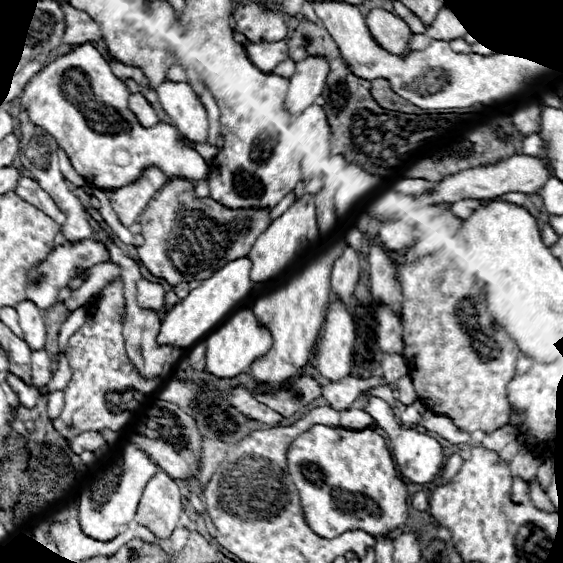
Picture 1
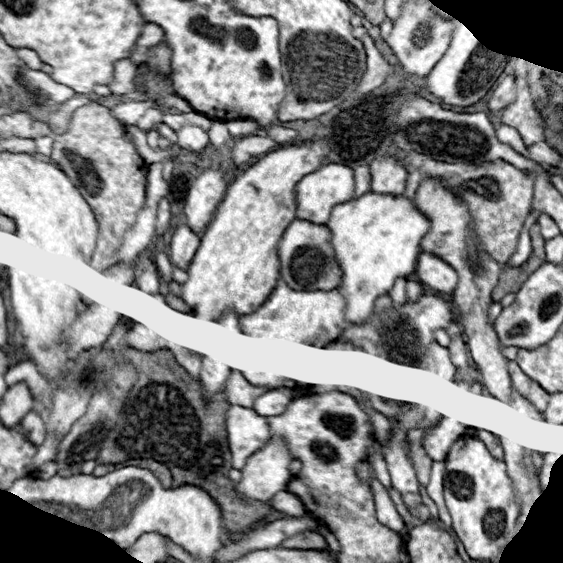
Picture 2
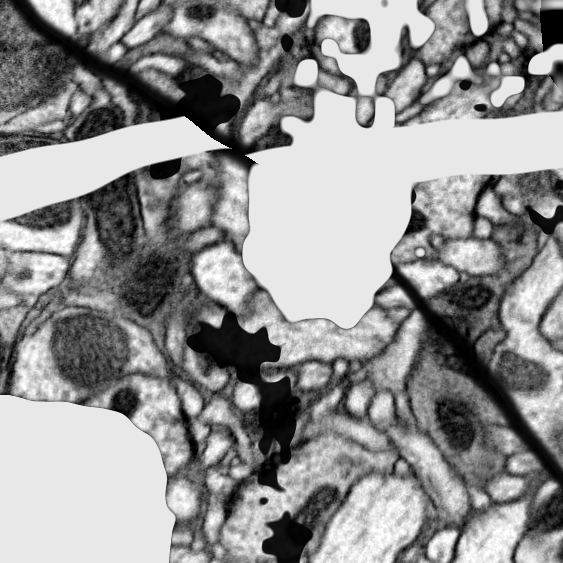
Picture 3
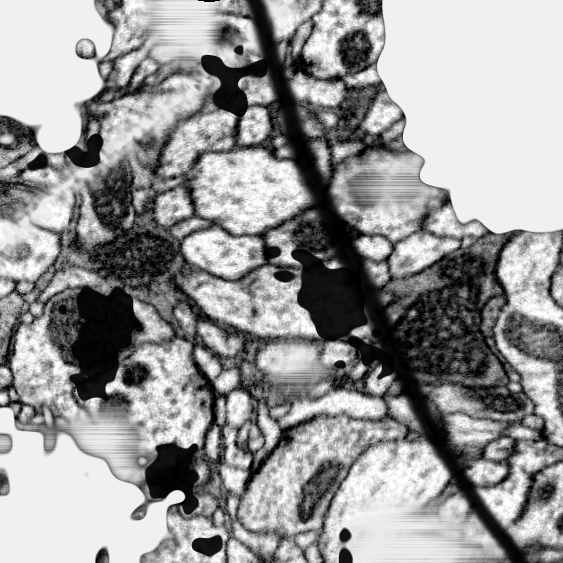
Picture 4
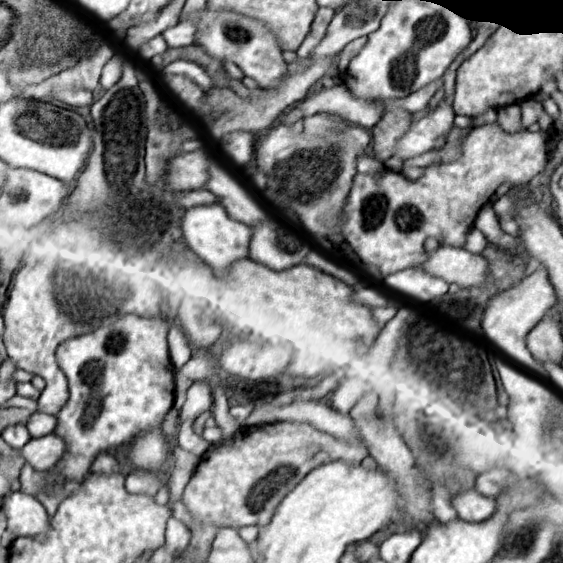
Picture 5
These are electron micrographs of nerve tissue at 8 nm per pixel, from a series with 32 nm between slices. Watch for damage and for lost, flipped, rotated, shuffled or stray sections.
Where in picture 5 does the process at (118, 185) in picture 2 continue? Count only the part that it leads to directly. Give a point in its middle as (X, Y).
(240, 482)

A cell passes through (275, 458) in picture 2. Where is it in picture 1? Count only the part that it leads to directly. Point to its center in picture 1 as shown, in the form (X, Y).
(307, 84)

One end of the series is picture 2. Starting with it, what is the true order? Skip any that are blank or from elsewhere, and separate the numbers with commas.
2, 4, 5, 3, 1

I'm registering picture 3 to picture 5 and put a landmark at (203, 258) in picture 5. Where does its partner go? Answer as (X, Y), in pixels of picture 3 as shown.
(216, 300)

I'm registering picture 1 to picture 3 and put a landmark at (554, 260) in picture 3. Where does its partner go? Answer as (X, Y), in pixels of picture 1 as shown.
(337, 15)

